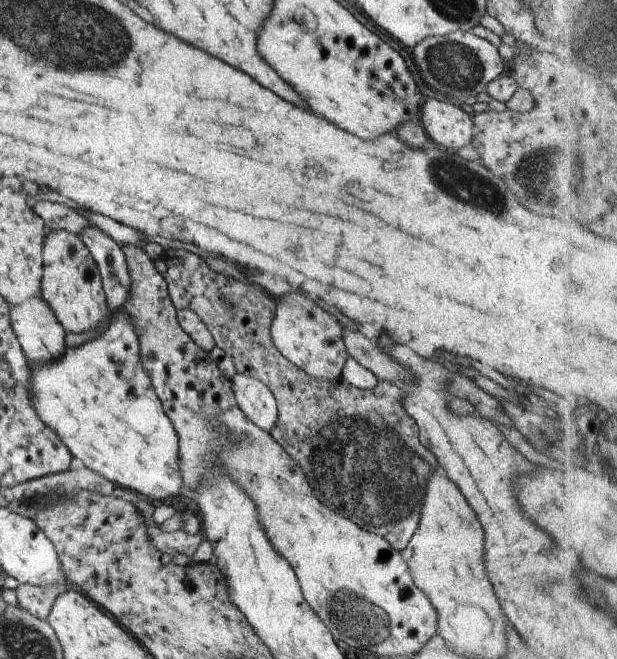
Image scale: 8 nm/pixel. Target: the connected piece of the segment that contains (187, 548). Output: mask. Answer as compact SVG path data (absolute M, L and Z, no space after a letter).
M144 518L147 538L151 544L167 559L176 556L191 557L196 549L204 541L202 533L196 535L187 534L185 531L174 533L163 532L156 524L147 524Z

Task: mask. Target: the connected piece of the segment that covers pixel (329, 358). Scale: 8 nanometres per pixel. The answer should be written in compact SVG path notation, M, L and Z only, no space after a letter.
M294 292L276 297L276 304L270 333L272 343L281 356L314 379L320 381L339 379L349 355L341 338L343 326L337 318L325 312L312 300L308 300L306 296Z

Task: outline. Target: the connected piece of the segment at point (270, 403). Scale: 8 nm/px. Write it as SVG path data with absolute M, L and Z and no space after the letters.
M239 373L231 380L238 409L252 425L272 431L278 421L279 411L272 392L256 378Z

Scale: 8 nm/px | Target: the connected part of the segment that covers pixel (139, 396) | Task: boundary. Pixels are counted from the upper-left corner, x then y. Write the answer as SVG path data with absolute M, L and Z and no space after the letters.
M119 310L110 328L78 348L68 348L54 363L32 365L31 395L40 419L56 432L71 456L119 488L134 490L152 503L169 502L185 493L179 460L179 437L162 409L140 357L141 345L130 316Z

